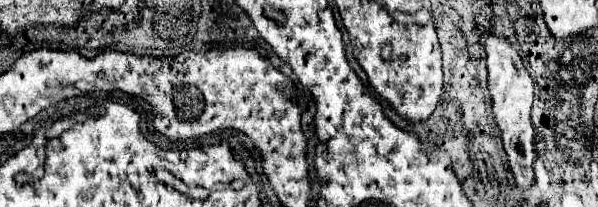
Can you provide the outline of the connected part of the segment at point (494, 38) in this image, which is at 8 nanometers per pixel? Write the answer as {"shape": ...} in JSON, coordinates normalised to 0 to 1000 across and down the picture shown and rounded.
{"shape":[[[823,155],[813,184],[809,213],[813,242],[813,319],[816,319],[816,435],[823,464],[823,531],[829,599],[839,638],[843,725],[849,744],[849,783],[860,841],[860,870],[870,908],[883,908],[893,870],[893,609],[886,589],[886,522],[893,473],[893,396],[886,377],[886,348],[880,338],[870,261],[860,242],[860,222],[836,164]]]}

